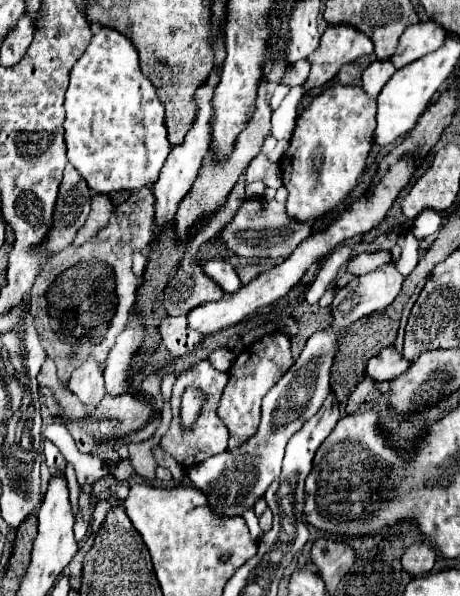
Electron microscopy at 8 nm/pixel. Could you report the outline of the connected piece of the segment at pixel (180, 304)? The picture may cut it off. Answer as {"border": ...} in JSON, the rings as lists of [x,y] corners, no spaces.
{"border":[[[239,179],[239,181],[235,183],[235,187],[231,189],[225,207],[223,207],[219,213],[215,213],[213,223],[209,223],[187,246],[185,255],[183,255],[181,263],[177,267],[175,277],[173,277],[173,279],[167,283],[167,287],[165,287],[165,309],[167,309],[169,315],[187,315],[193,307],[197,307],[197,305],[201,305],[201,303],[207,303],[207,301],[217,301],[217,299],[223,297],[223,289],[217,287],[217,283],[215,283],[209,275],[205,275],[205,273],[201,271],[198,265],[197,254],[202,244],[216,237],[219,229],[231,221],[231,217],[235,215],[235,211],[239,209],[239,205],[241,205],[243,199],[245,199],[245,181]]]}

